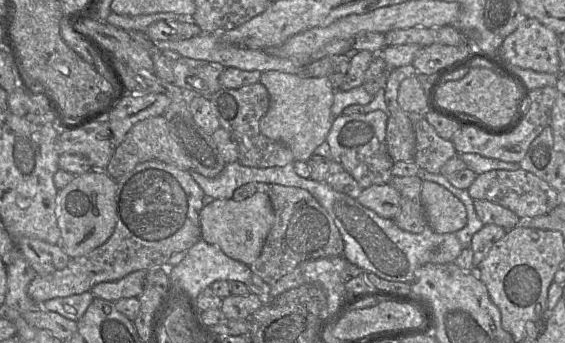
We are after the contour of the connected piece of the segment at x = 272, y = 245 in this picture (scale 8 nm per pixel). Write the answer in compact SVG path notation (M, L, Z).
M253 182L237 188L232 199L243 201L258 192L269 196L274 210L274 223L261 254L249 266L250 270L264 282L273 285L305 261L343 256L344 241L339 229L327 210L311 193L297 187Z

